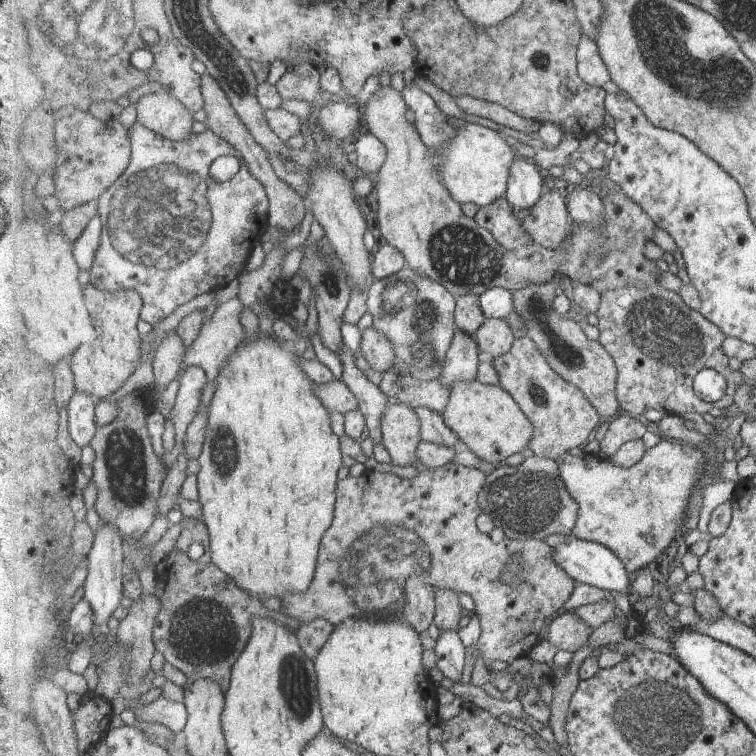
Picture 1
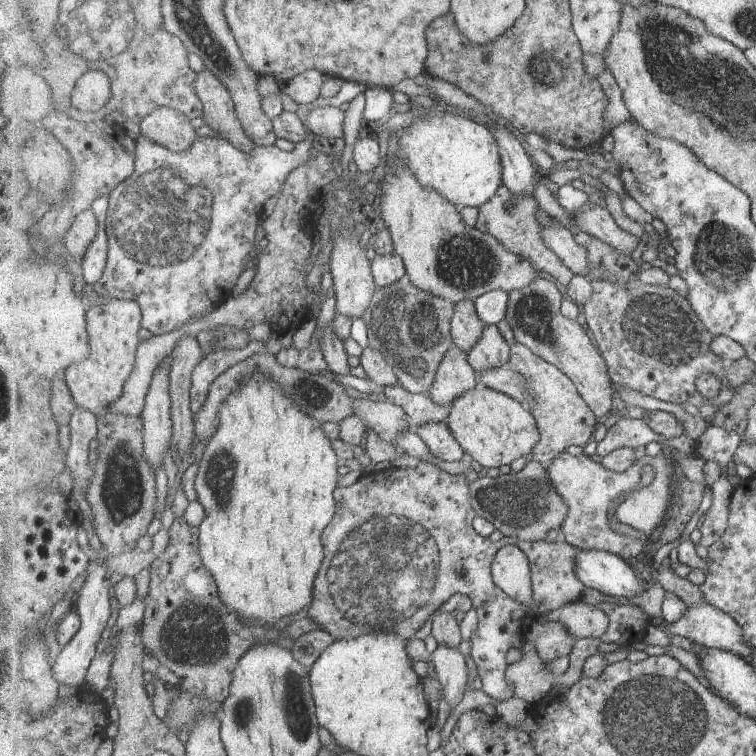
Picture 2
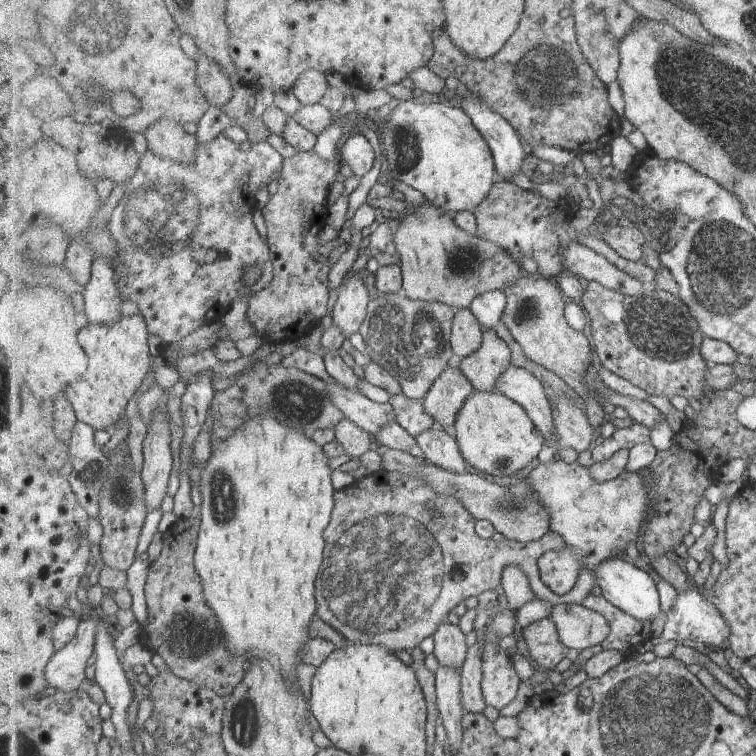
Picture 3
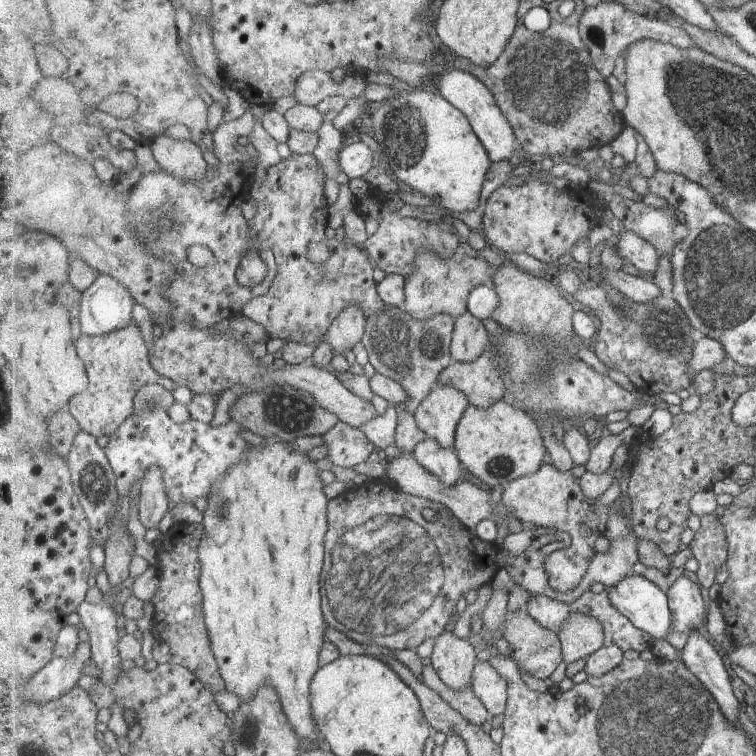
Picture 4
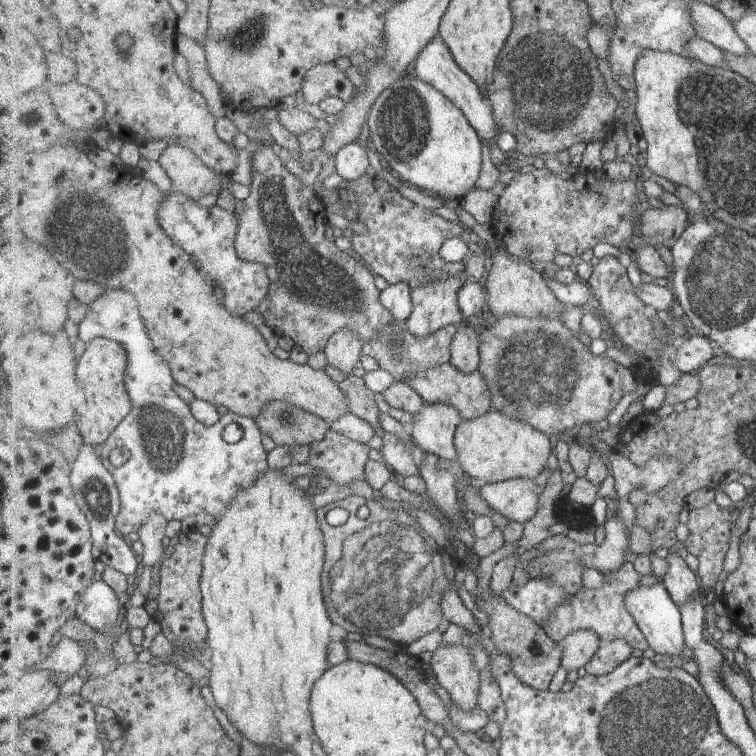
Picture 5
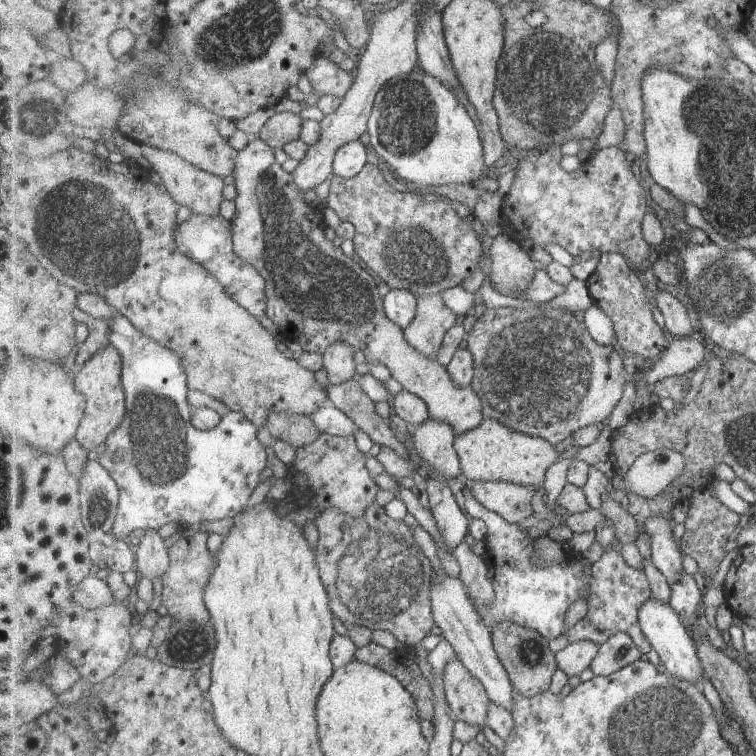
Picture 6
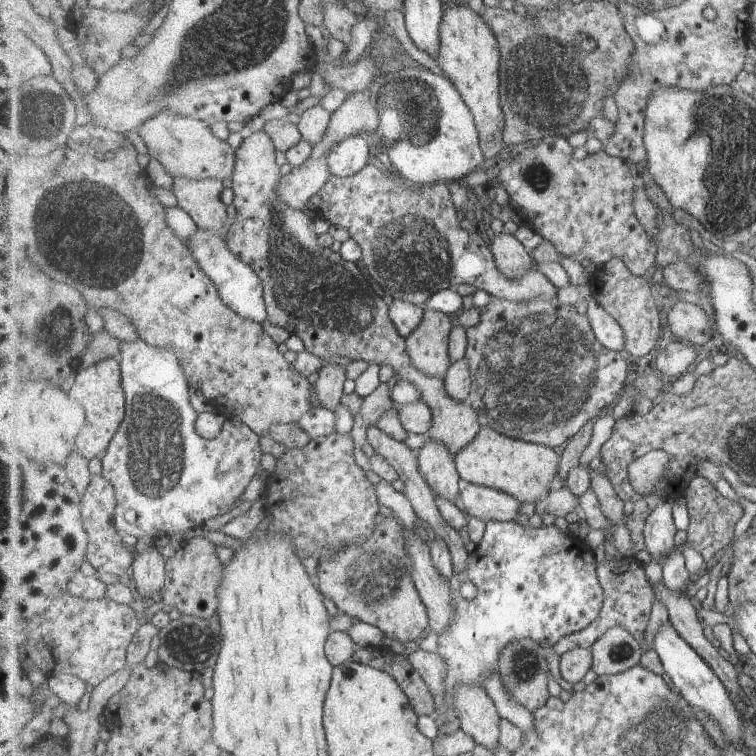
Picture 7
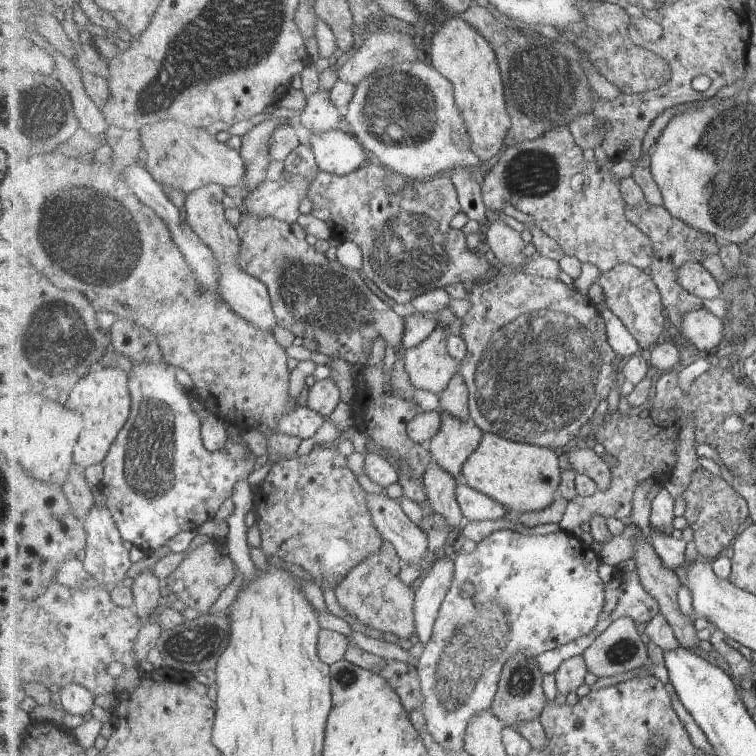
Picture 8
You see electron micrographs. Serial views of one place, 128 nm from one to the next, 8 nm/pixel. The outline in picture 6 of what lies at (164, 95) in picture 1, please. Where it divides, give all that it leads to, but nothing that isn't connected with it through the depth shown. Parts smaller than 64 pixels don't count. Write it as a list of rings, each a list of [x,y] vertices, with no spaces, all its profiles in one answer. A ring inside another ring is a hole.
[[[117,132],[111,140],[116,146],[117,152],[127,161],[137,159],[139,155],[147,159],[151,163],[153,170],[160,176],[161,184],[165,186],[168,194],[179,206],[188,207],[193,213],[201,215],[201,218],[218,216],[219,208],[221,208],[221,204],[223,204],[224,201],[223,188],[225,188],[225,182],[223,182],[223,178],[192,166],[177,154],[172,154],[171,152],[166,152],[154,147],[149,148],[149,146],[145,146],[145,144],[139,144],[139,142],[135,144],[135,140],[129,140],[129,138],[123,136],[121,132]]]

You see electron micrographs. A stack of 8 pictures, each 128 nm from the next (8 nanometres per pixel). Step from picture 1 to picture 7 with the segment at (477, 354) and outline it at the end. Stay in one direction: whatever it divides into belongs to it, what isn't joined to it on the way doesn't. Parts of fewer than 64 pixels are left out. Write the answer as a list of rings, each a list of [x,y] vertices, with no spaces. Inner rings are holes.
[[[426,437],[426,442],[417,451],[421,475],[437,496],[453,500],[459,493],[459,475],[455,456],[450,454],[445,444]]]

